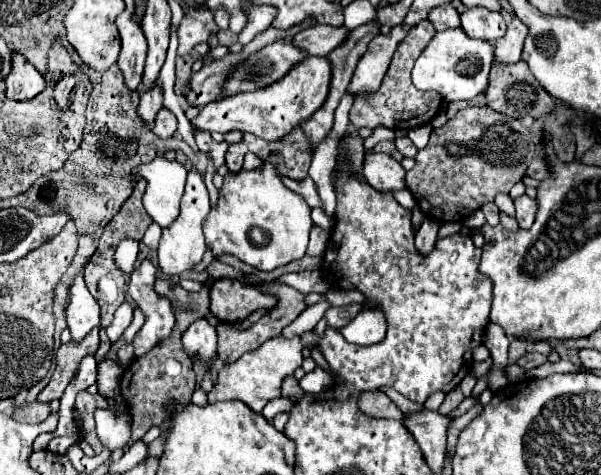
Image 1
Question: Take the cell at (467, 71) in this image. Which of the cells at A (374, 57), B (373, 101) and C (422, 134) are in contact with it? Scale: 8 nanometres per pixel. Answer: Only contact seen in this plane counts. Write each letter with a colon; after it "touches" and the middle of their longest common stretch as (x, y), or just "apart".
A: apart
B: touches (413, 67)
C: apart

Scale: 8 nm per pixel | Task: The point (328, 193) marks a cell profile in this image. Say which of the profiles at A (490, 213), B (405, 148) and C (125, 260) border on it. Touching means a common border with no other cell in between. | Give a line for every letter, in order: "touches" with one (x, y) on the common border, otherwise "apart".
A: apart
B: apart
C: apart

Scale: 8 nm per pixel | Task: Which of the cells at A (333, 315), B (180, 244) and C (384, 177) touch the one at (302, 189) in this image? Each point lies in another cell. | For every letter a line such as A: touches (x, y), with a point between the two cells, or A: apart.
A: apart
B: apart
C: apart

